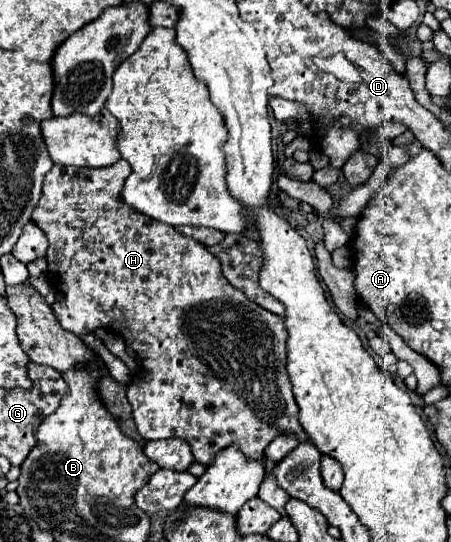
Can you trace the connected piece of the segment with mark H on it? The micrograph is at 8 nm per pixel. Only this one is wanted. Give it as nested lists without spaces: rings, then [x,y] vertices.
[[[119,160],[107,168],[77,168],[77,166],[53,166],[49,170],[49,174],[45,176],[43,182],[43,194],[39,204],[33,210],[31,220],[45,232],[47,240],[49,240],[49,248],[47,248],[47,262],[49,262],[49,270],[47,270],[47,278],[51,278],[51,282],[57,282],[57,288],[61,290],[63,298],[57,300],[53,304],[53,314],[57,316],[59,324],[77,334],[77,336],[85,336],[89,332],[95,332],[97,328],[109,328],[121,334],[121,338],[125,340],[127,346],[131,346],[139,360],[139,372],[133,376],[131,384],[127,386],[127,398],[133,406],[133,418],[137,424],[137,430],[143,438],[147,440],[161,440],[161,438],[173,438],[179,436],[183,440],[189,442],[191,452],[195,456],[197,462],[211,466],[215,456],[227,448],[227,446],[239,446],[239,450],[245,454],[245,458],[249,460],[261,460],[263,458],[263,450],[279,436],[279,434],[293,434],[299,442],[311,442],[311,438],[305,434],[305,430],[301,428],[299,420],[297,420],[297,402],[293,398],[291,392],[291,382],[289,382],[289,374],[285,370],[285,340],[287,340],[287,332],[283,326],[283,318],[275,316],[273,312],[257,306],[255,302],[251,302],[243,292],[239,292],[235,286],[231,286],[227,282],[227,278],[221,272],[221,264],[219,260],[199,242],[191,240],[191,238],[183,238],[177,230],[173,230],[169,224],[157,222],[153,218],[147,218],[145,214],[137,214],[135,210],[131,210],[131,206],[123,206],[123,202],[119,202],[119,192],[123,188],[123,182],[127,178],[127,174],[131,174],[129,162],[127,160]]]

